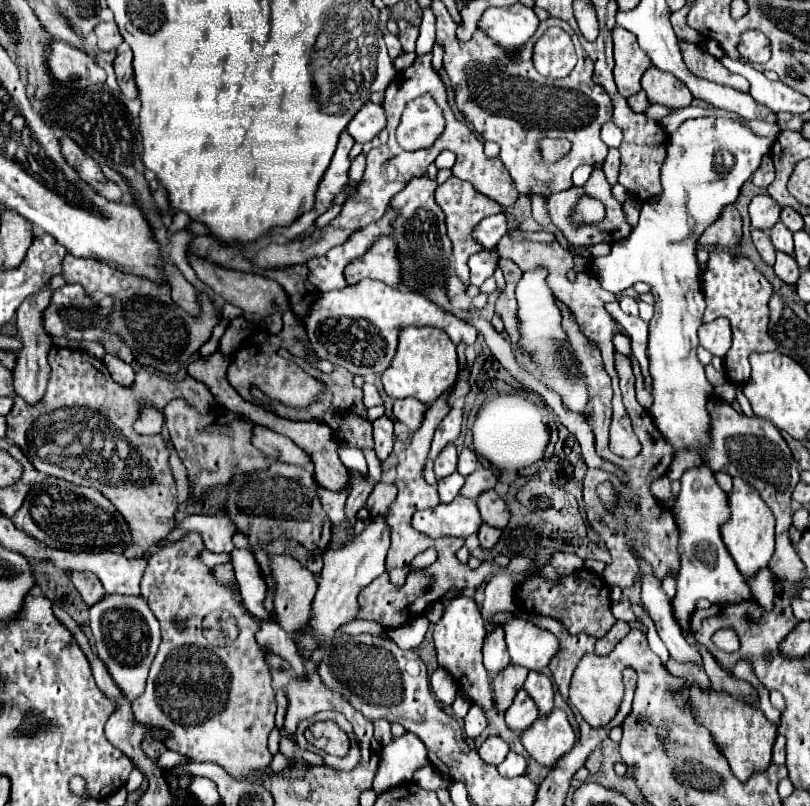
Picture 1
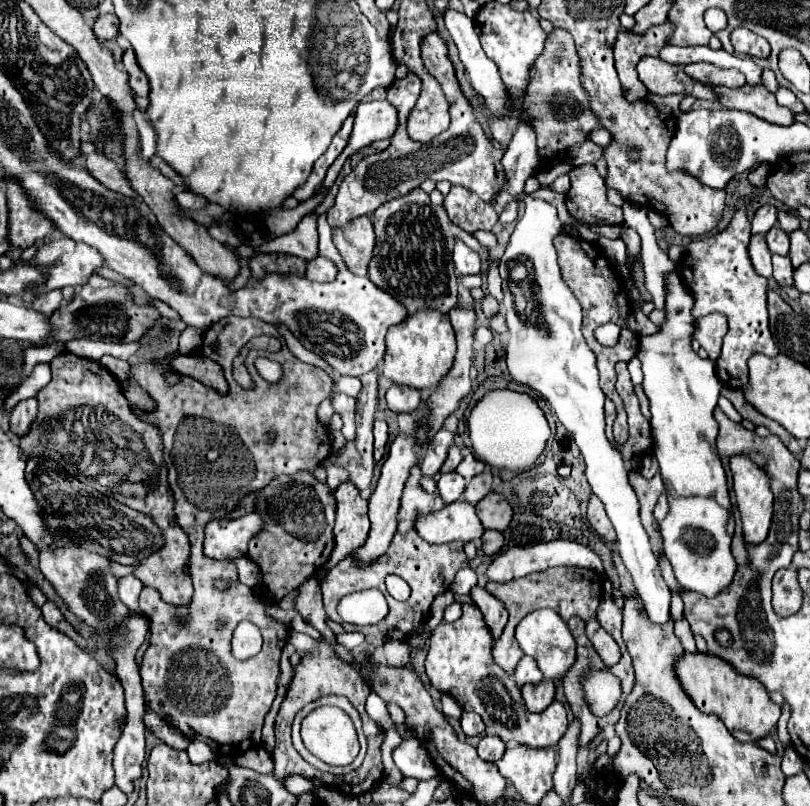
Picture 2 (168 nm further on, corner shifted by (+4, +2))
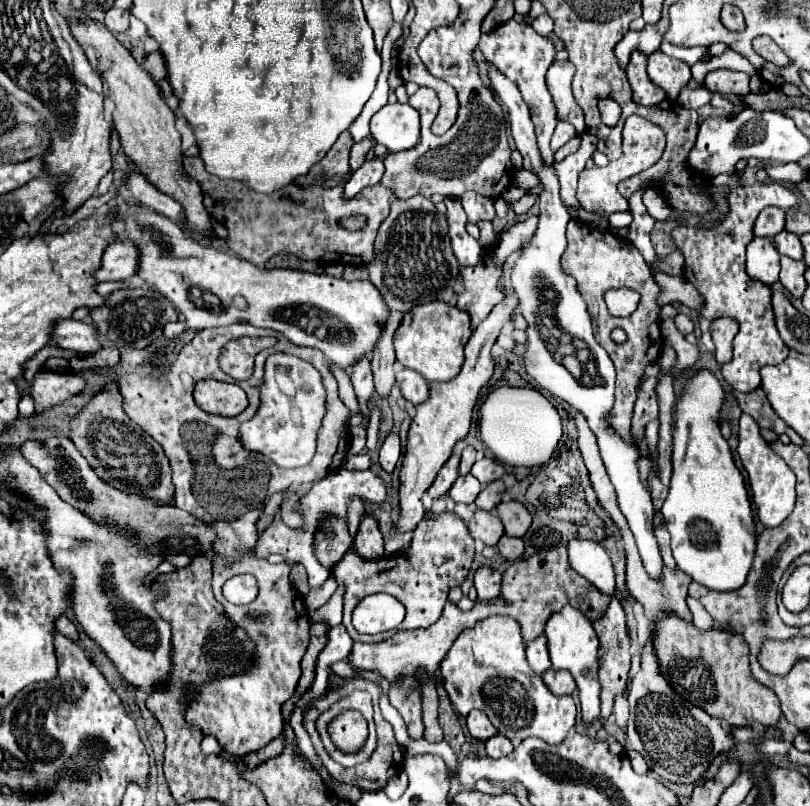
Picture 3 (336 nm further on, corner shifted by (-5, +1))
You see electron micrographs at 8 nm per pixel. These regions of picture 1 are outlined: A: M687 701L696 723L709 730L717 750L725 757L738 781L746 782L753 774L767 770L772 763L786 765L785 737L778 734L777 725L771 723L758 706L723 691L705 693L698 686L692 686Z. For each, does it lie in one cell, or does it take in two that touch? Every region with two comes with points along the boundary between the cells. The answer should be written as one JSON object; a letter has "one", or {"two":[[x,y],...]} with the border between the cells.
{"A":{"two":[[777,733],[771,750],[772,762]]}}

